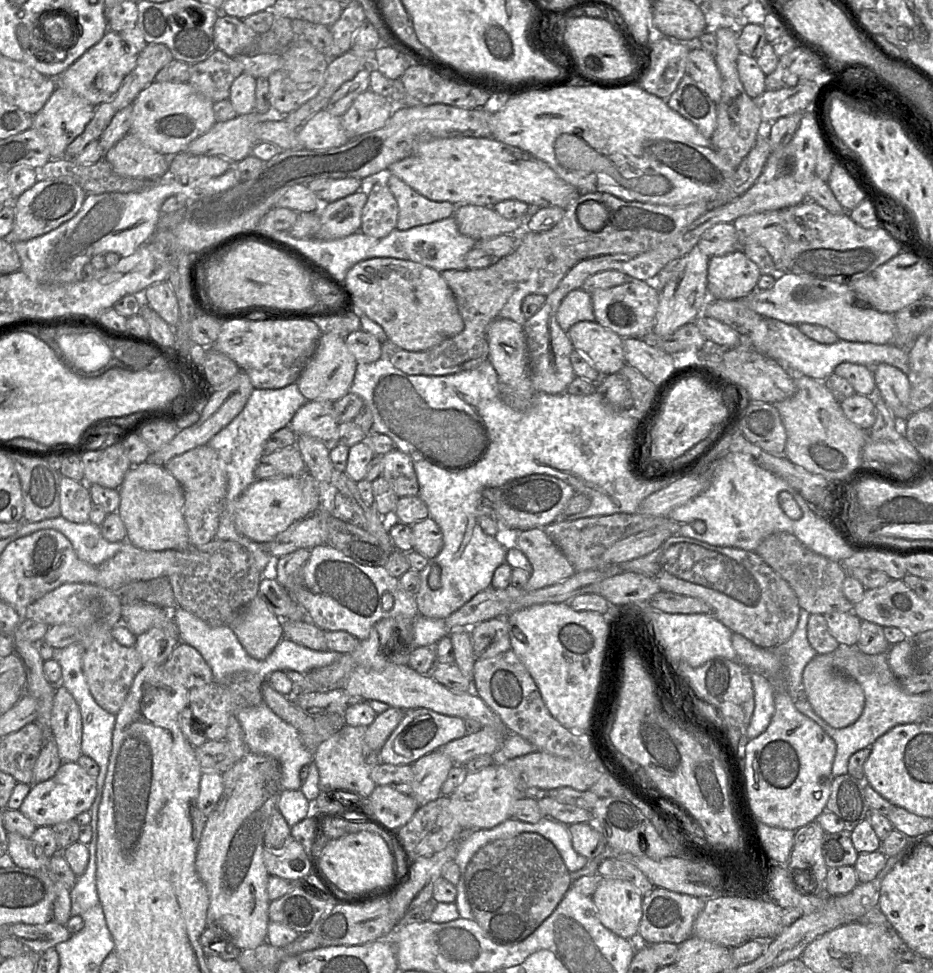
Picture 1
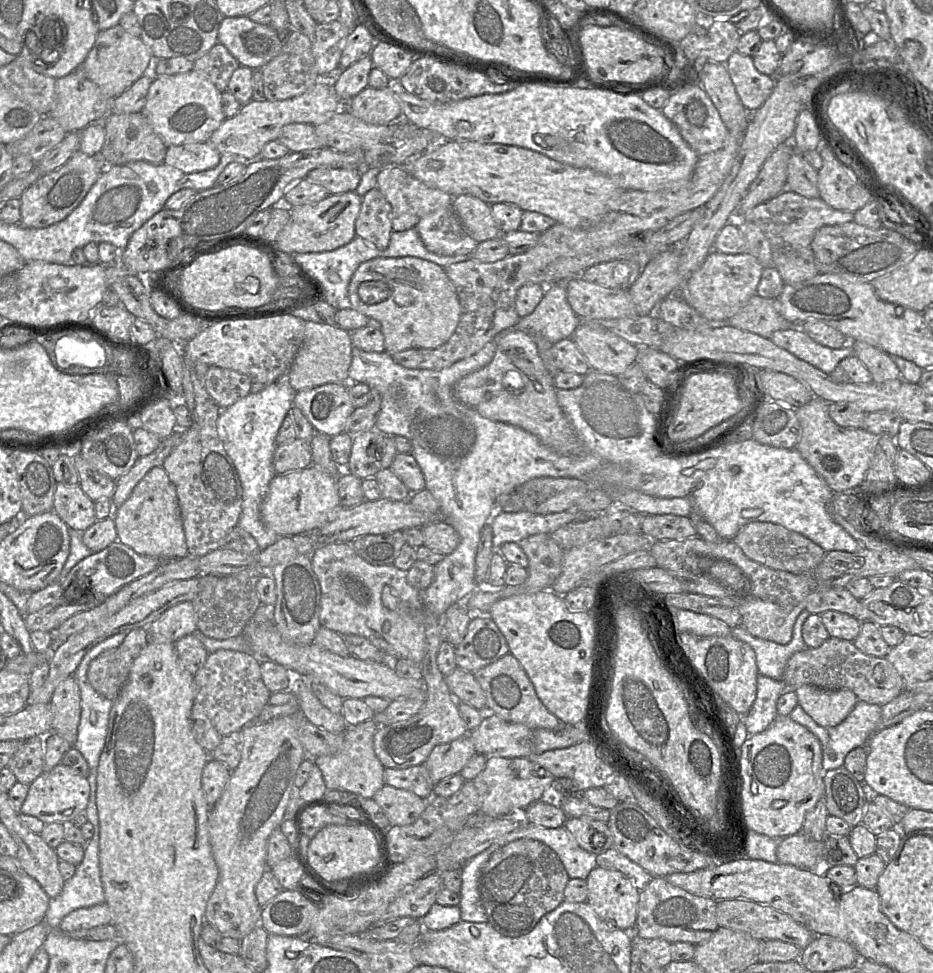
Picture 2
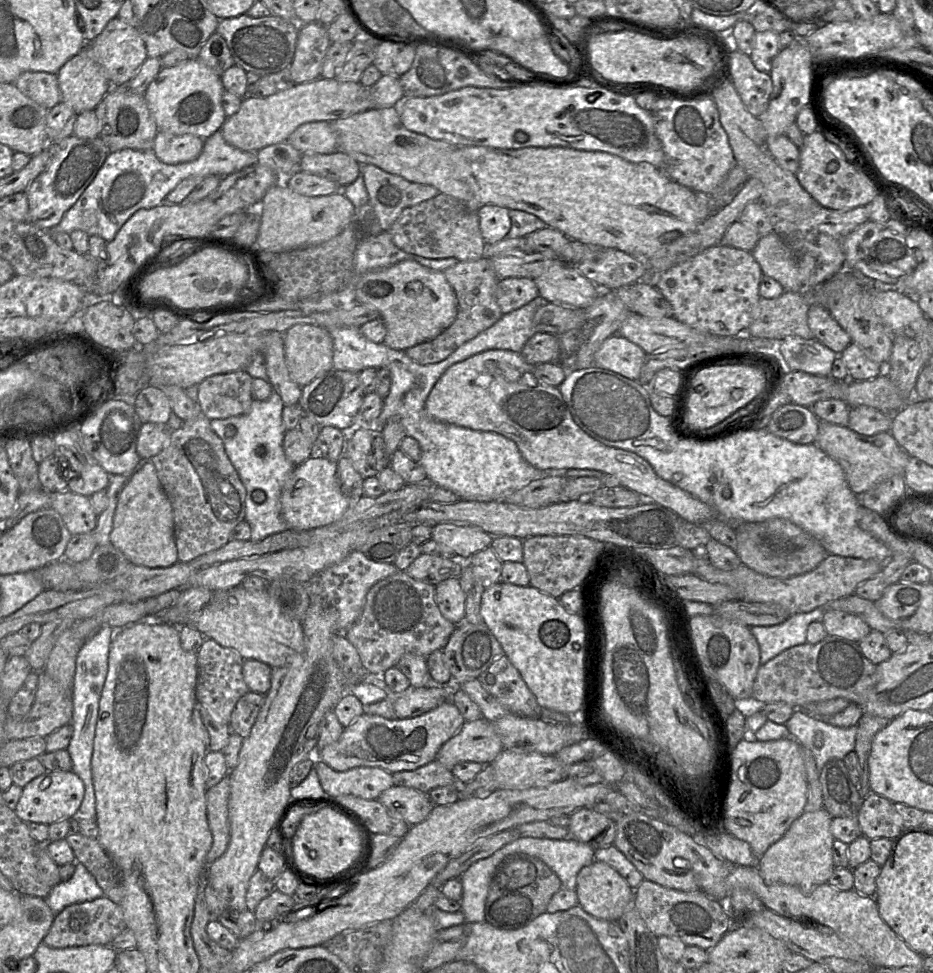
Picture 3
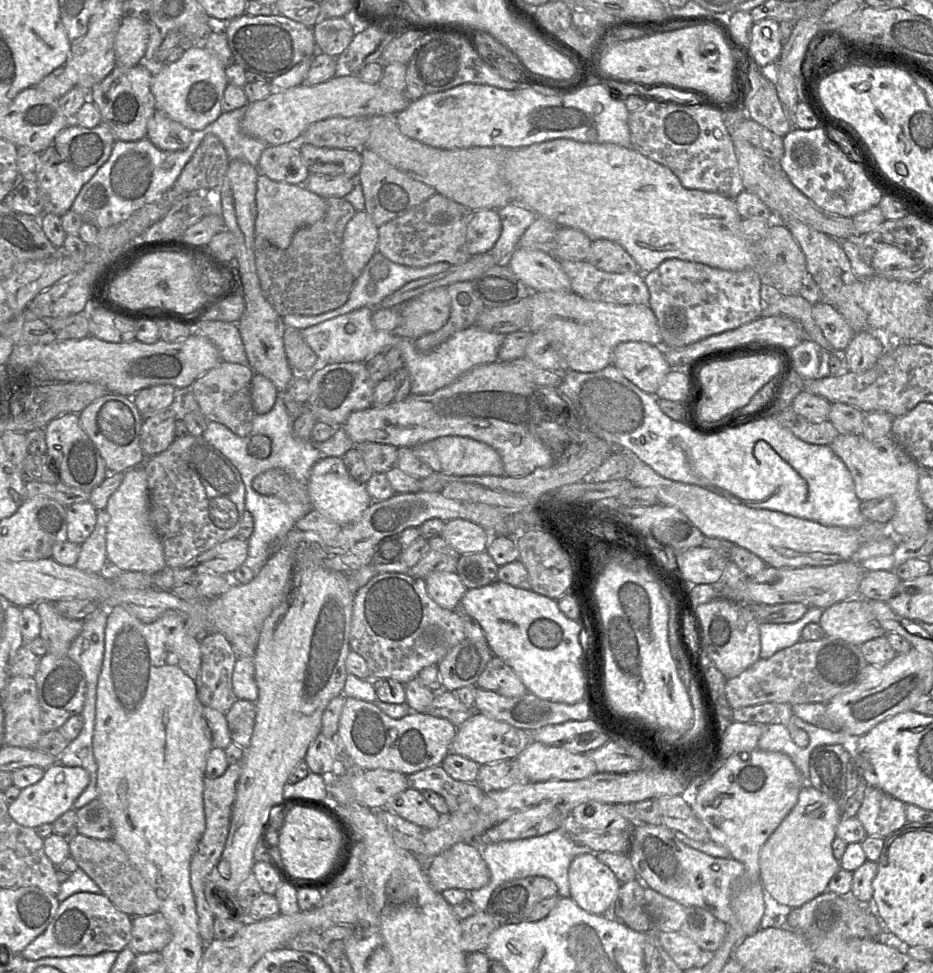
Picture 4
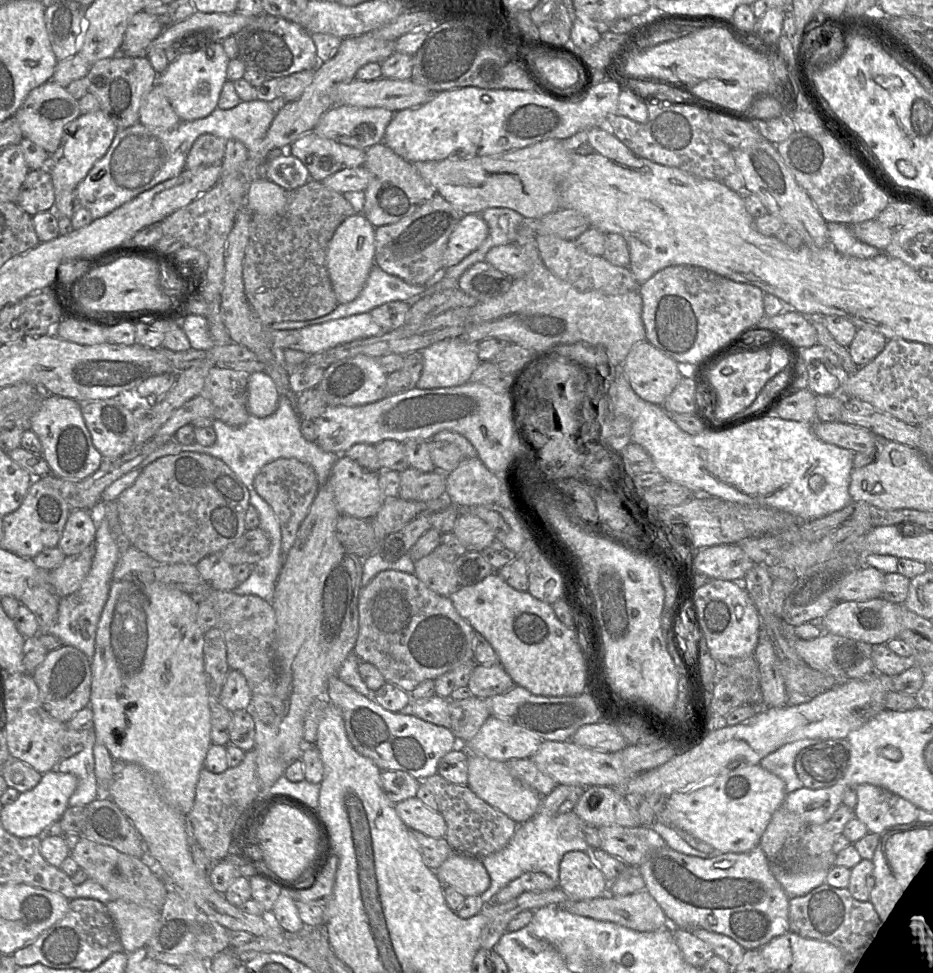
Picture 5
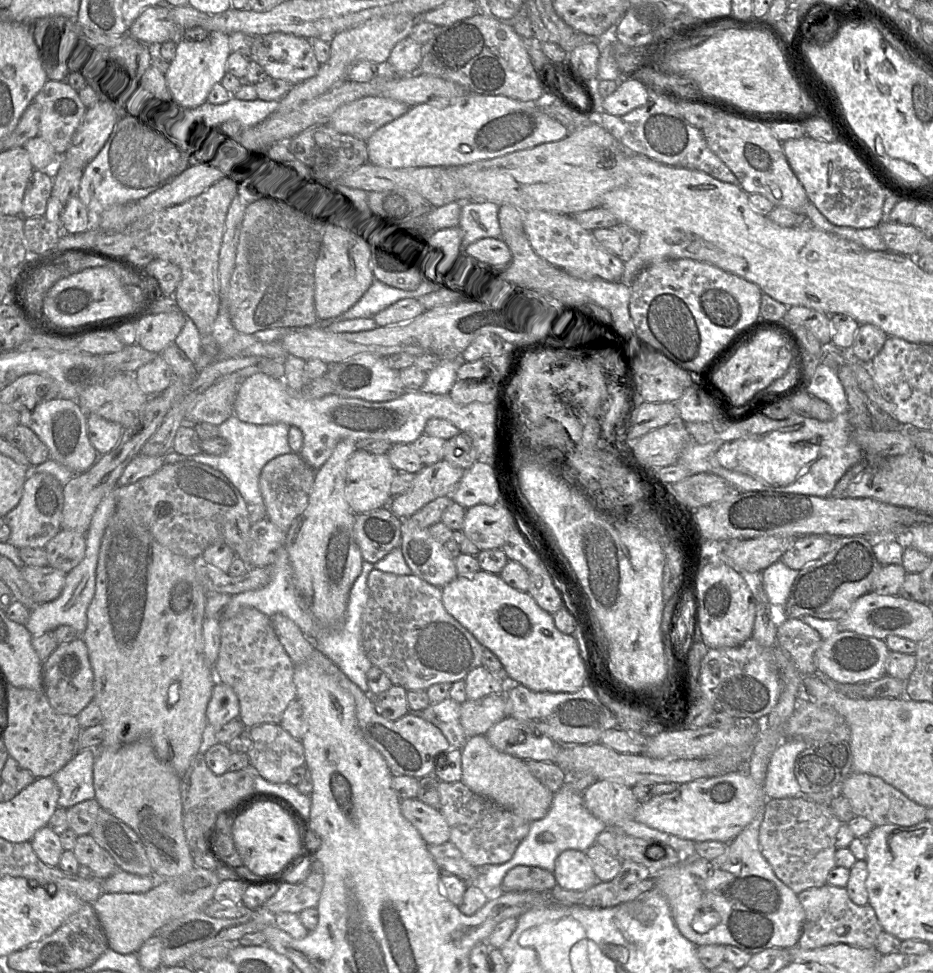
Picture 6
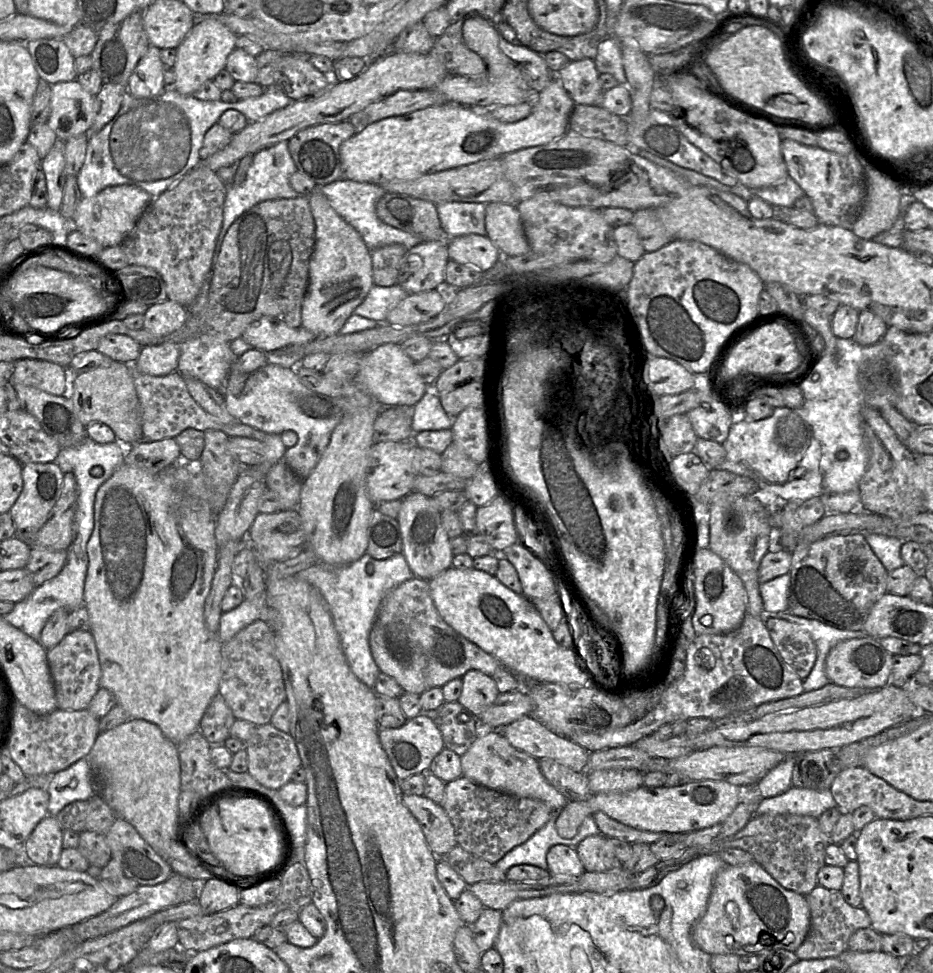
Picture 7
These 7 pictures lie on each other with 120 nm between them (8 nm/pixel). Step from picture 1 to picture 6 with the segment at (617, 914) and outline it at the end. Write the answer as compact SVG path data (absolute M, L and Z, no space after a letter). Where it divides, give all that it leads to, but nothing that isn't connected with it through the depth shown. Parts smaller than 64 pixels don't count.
M568 849L558 855L552 872L556 883L567 890L587 890L598 881L585 852Z

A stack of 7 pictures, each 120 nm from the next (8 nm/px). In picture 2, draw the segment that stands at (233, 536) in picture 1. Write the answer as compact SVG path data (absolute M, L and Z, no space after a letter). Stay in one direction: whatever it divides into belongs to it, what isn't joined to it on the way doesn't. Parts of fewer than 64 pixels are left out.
M278 380L256 393L249 393L230 407L222 409L217 432L223 447L233 461L243 488L242 512L238 526L253 536L259 550L263 550L280 538L262 521L261 503L268 491L271 480L277 475L273 466L273 457L277 448L276 436L284 418L294 405L296 391L286 380Z

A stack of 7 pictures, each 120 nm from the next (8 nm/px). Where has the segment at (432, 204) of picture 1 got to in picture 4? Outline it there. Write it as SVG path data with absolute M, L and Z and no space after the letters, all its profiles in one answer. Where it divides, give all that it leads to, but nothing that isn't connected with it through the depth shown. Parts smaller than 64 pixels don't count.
M365 147L360 149L361 169L357 180L362 186L365 211L369 214L376 227L399 217L413 207L430 198L436 190L429 185L414 180L401 170L386 162L372 150Z

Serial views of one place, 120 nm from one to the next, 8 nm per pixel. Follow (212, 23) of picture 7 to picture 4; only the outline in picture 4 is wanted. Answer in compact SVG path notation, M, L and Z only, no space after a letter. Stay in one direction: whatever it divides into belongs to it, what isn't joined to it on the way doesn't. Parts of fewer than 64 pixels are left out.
M203 46L184 50L180 59L164 63L154 70L151 92L155 107L172 120L192 130L202 130L214 122L223 112L221 101L228 85L225 67Z

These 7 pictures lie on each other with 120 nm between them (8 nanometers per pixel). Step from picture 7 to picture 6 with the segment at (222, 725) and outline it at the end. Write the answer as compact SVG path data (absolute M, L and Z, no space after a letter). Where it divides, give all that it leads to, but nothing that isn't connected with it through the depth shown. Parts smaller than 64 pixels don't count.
M217 681L206 708L209 728L218 728L231 720L238 719L239 712L239 700L232 687Z

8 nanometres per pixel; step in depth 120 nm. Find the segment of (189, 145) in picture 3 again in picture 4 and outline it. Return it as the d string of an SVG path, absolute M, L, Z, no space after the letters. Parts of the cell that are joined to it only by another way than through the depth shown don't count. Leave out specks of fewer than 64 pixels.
M156 109L147 123L146 137L161 150L179 151L189 145L192 133L192 130Z

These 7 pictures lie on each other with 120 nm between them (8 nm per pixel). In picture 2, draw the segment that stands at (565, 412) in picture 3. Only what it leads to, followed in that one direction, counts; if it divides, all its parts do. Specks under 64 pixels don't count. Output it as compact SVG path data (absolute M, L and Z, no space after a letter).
M512 328L498 335L497 348L490 363L458 380L453 386L453 395L459 402L490 420L518 426L533 434L558 454L578 456L587 453L583 440L559 405L553 376L545 368L534 338L527 333Z

